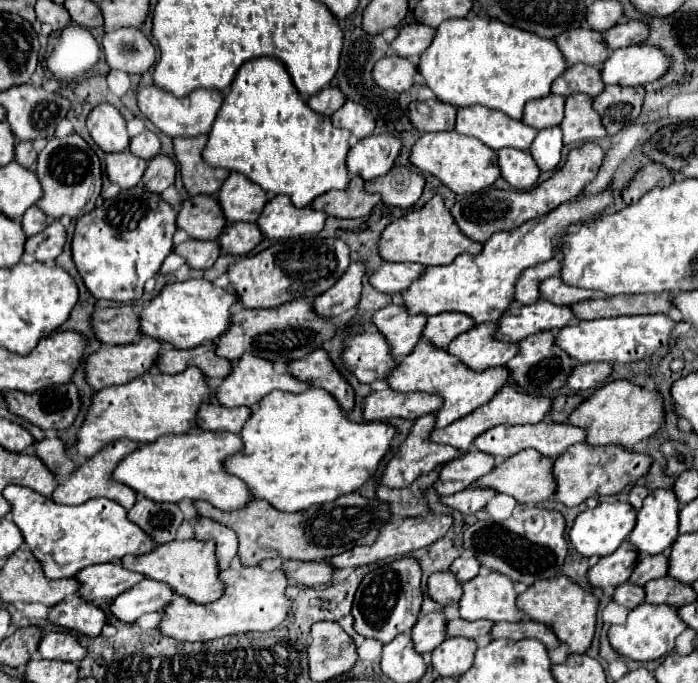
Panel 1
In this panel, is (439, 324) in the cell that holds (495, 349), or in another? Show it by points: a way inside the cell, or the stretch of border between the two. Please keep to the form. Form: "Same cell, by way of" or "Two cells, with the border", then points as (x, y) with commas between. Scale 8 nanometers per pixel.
Two cells, with the border (447, 350), (448, 345), (458, 335), (469, 331), (475, 325)

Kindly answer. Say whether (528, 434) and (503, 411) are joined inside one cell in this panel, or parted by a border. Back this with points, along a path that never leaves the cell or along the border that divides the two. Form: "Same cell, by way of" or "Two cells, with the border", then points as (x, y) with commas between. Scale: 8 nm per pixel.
Two cells, with the border (472, 447), (478, 435), (483, 435), (484, 431), (492, 430), (494, 427), (503, 426), (503, 424), (536, 424), (548, 419)

